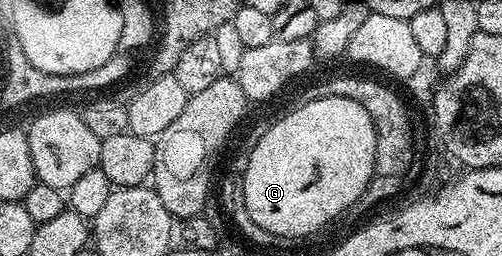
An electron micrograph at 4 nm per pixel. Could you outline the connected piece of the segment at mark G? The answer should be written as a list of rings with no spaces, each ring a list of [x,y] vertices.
[[[313,97],[302,103],[304,105],[299,105],[292,113],[285,114],[280,121],[275,119],[270,122],[265,135],[262,135],[260,141],[253,146],[252,153],[249,155],[248,167],[244,171],[245,207],[248,208],[253,223],[257,223],[257,227],[269,231],[272,238],[275,239],[279,239],[279,237],[307,237],[310,233],[317,232],[322,225],[329,224],[338,213],[345,212],[349,207],[351,209],[366,190],[371,178],[376,176],[375,148],[377,147],[377,139],[375,138],[375,128],[373,127],[373,119],[369,119],[369,111],[365,111],[365,107],[361,107],[361,103],[353,103],[353,99],[345,99],[344,97]]]

